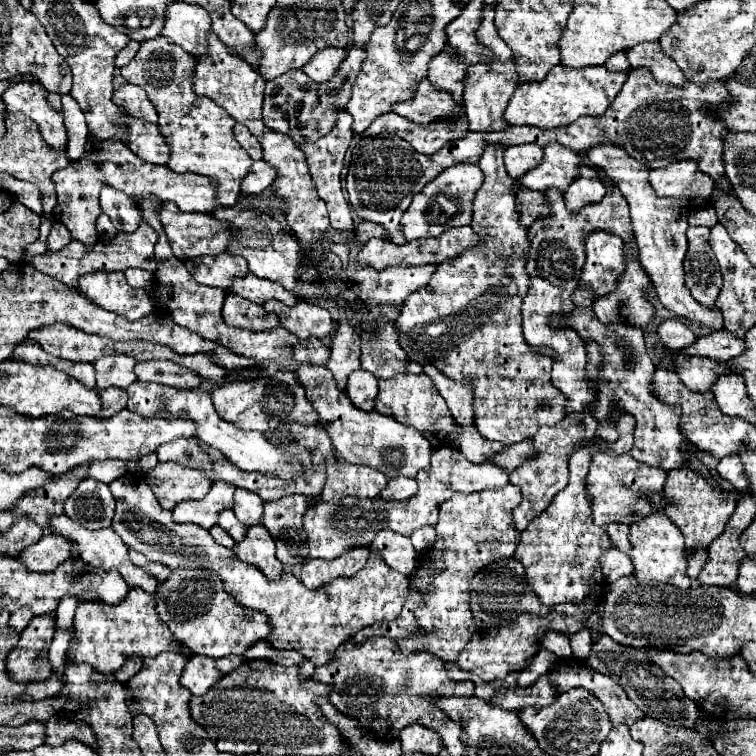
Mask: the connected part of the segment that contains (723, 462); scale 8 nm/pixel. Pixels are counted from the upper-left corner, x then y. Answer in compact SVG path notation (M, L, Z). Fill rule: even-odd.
M728 455L724 459L720 459L718 463L718 473L722 479L730 481L738 491L748 491L748 479L744 475L744 467L740 463L740 457L736 455Z

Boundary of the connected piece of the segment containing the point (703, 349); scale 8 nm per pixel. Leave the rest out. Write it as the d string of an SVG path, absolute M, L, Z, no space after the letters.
M712 331L706 337L700 337L694 347L684 349L688 355L698 355L698 357L710 357L716 361L730 361L738 357L746 349L744 339L736 339L730 331Z

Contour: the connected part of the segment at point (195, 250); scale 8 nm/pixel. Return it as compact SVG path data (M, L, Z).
M162 203L160 205L160 223L164 227L166 239L172 247L172 253L180 259L192 259L198 255L218 255L224 253L228 247L228 239L232 237L230 229L224 229L220 221L210 217L208 213L182 213L174 203Z

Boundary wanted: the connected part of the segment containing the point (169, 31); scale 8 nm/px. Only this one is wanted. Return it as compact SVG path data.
M174 1L164 13L162 35L196 57L204 53L204 39L210 27L212 21L202 7Z

